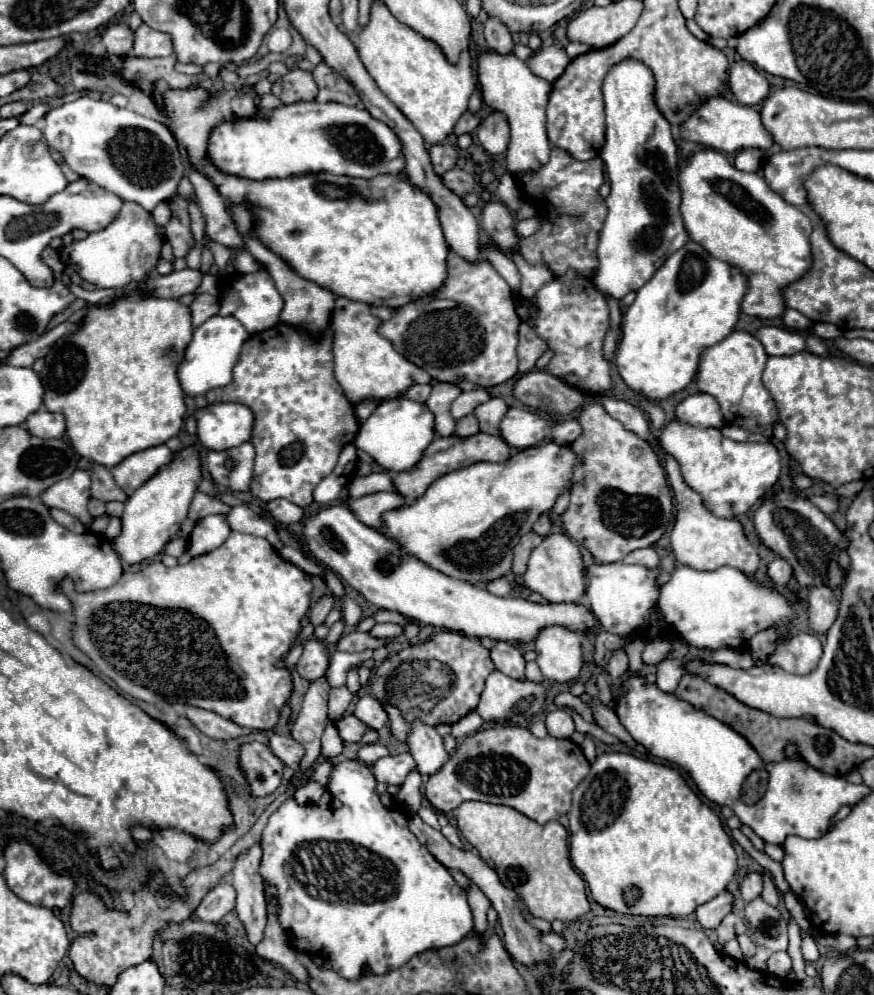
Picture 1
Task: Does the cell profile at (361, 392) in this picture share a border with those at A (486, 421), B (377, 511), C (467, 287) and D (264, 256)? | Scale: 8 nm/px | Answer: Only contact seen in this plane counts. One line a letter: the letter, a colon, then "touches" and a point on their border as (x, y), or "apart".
A: apart
B: apart
C: touches (400, 353)
D: touches (332, 310)

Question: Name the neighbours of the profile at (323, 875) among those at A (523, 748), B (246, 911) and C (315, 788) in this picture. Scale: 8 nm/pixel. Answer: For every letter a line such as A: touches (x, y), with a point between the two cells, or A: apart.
A: apart
B: touches (260, 864)
C: touches (298, 803)

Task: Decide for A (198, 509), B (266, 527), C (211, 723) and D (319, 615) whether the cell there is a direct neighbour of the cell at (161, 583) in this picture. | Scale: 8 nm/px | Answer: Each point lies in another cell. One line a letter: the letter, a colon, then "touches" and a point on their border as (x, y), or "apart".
A: apart
B: touches (257, 536)
C: touches (218, 715)
D: touches (309, 610)

